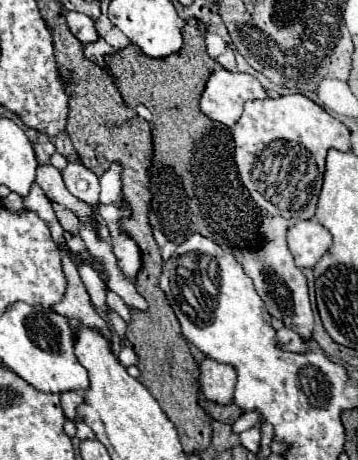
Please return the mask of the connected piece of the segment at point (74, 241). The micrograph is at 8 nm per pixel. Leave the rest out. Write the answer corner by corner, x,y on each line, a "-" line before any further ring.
66,234
66,242
68,242
68,248
70,248
72,252
76,252
76,254
82,254
84,258
92,260
92,266
98,270
98,264
94,262
94,258
90,256
90,252
86,250
86,246
84,246
84,242
82,242
82,238
80,238
80,236
70,236
70,234

